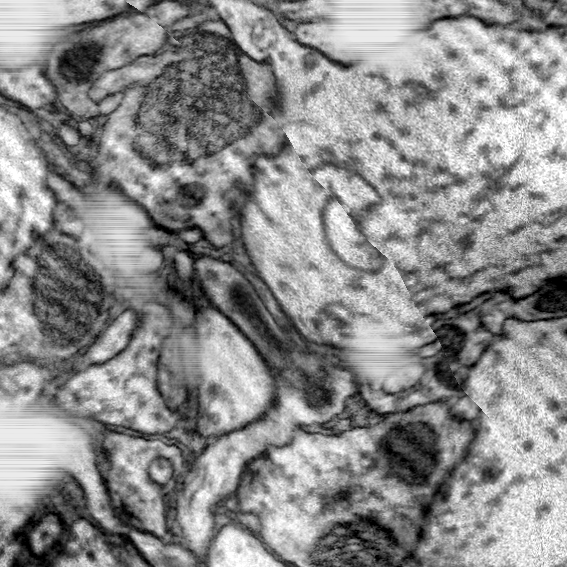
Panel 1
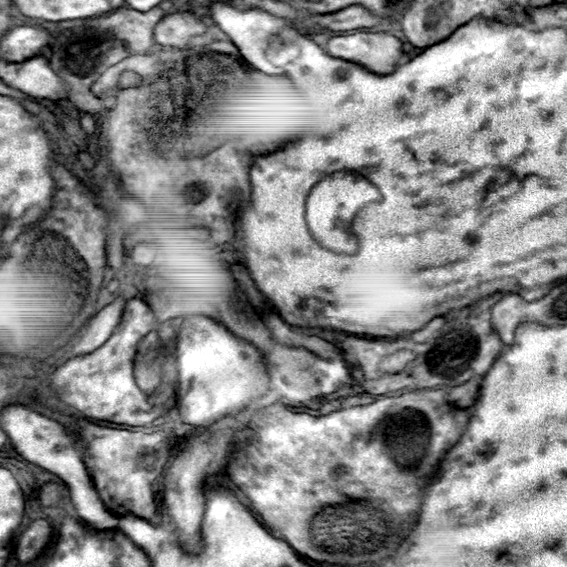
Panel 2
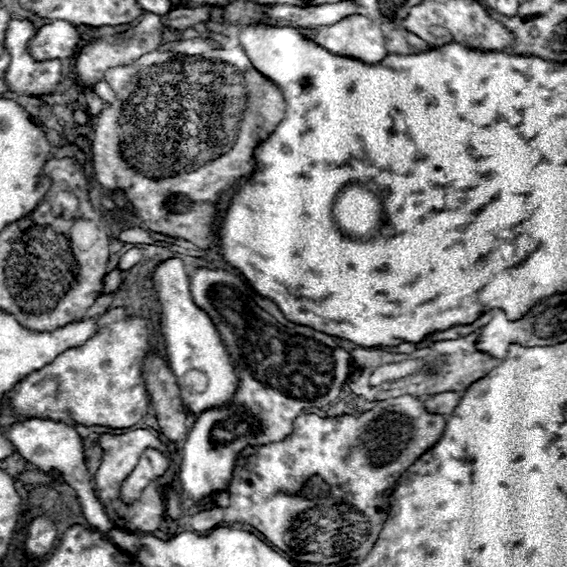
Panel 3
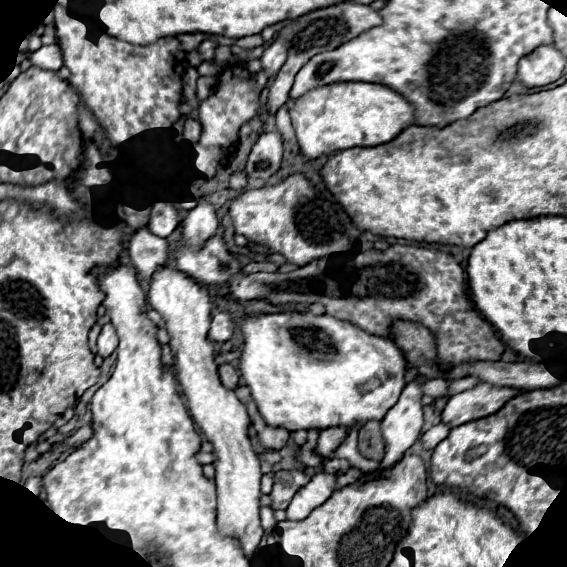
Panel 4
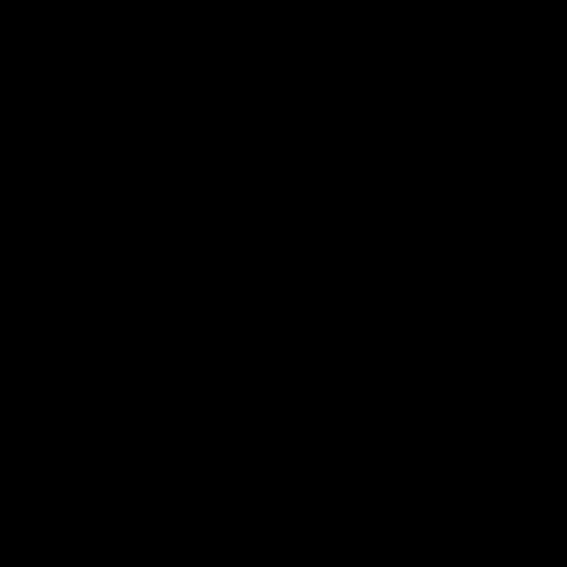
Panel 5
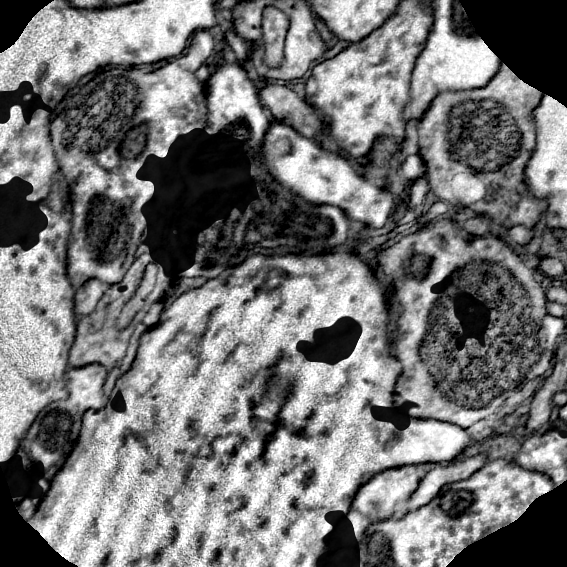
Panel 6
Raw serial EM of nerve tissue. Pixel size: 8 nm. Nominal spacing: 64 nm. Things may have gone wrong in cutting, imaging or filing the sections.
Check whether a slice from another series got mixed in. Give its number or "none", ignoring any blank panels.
4

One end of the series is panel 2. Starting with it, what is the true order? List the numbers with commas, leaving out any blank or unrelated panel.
2, 1, 3, 6

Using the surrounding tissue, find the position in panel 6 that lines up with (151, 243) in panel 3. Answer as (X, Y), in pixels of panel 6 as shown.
(409, 225)

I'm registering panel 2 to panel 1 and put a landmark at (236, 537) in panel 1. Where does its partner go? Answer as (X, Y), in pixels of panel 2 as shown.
(226, 510)

